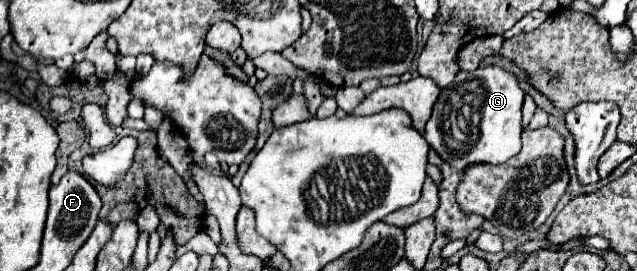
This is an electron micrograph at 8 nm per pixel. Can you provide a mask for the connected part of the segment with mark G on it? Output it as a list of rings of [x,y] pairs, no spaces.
[[[481,65],[475,71],[459,71],[451,87],[445,87],[435,103],[433,115],[425,127],[427,143],[439,157],[463,171],[471,163],[501,165],[521,149],[523,131],[523,89],[517,75],[501,65]]]

